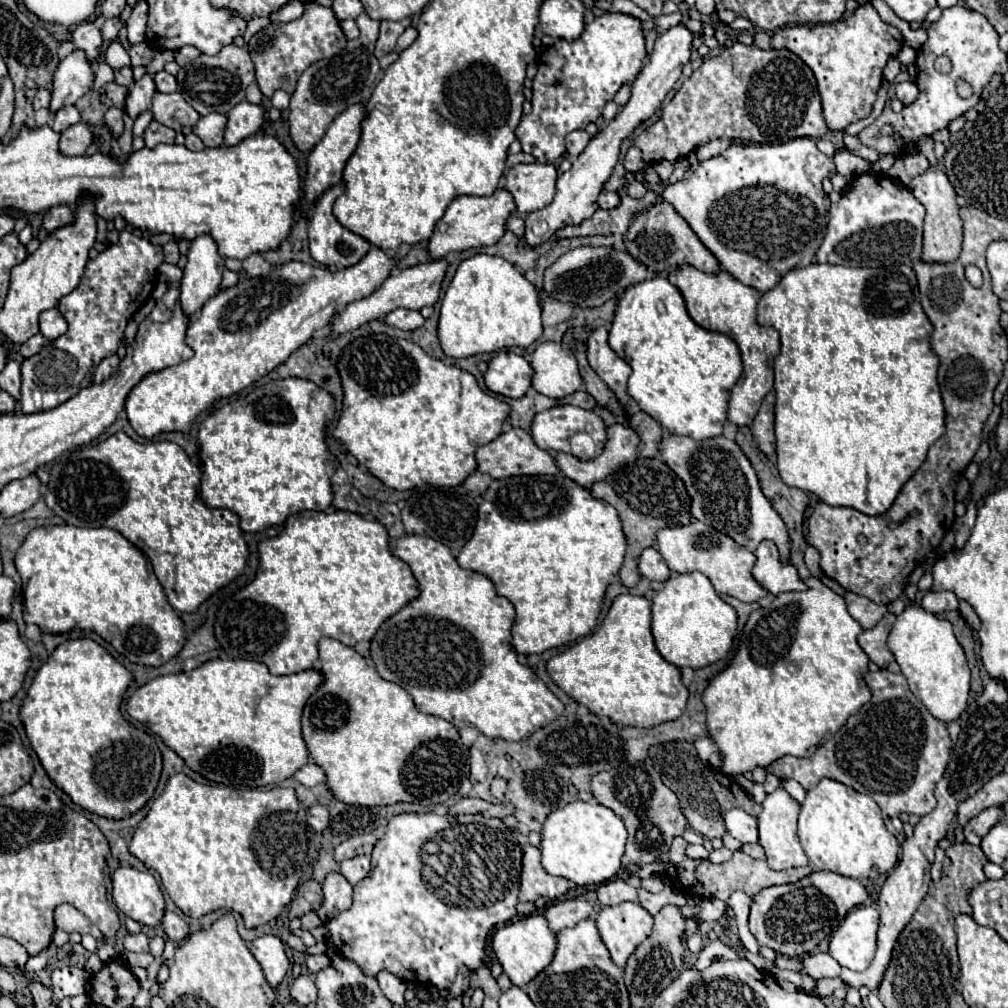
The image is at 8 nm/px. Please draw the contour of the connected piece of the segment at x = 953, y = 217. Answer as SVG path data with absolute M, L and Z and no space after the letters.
M929 169L923 175L911 181L911 193L921 201L927 209L925 215L925 231L923 231L923 253L921 261L925 263L953 263L961 253L963 243L963 221L959 215L957 195L949 179L941 169Z

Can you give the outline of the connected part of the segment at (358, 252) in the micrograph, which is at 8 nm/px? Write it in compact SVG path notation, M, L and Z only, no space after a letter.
M343 181L337 183L337 185L333 185L331 189L327 189L327 191L317 199L315 209L313 209L313 217L311 217L311 223L309 223L309 249L311 249L313 259L315 259L317 263L321 263L321 265L335 267L335 269L355 265L355 263L361 261L361 259L367 255L367 251L371 249L371 245L369 245L363 237L359 237L359 235L351 233L349 229L345 229L345 227L335 219L335 215L333 215L333 203L335 203L335 199L337 199L343 191L345 191L345 183L343 183Z

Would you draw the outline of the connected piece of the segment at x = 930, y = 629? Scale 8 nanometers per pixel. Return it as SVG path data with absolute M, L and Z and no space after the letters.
M911 603L897 617L887 639L887 647L895 655L901 673L907 677L911 693L927 707L927 711L943 723L957 721L967 709L969 669L965 653L953 635L951 623L925 613L925 609Z

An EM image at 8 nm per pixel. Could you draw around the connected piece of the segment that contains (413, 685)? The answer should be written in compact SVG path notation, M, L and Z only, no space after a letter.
M403 535L403 537L393 537L389 539L389 549L391 553L405 561L411 571L413 571L413 577L417 579L419 583L419 595L407 603L401 611L397 611L393 617L389 617L381 627L379 631L375 633L373 641L371 641L371 659L375 663L375 669L377 673L385 679L385 681L391 681L391 683L397 683L399 687L403 687L415 701L415 707L421 711L421 713L429 713L429 715L435 715L435 717L441 717L449 723L453 723L455 727L475 727L477 731L481 731L483 735L487 737L501 737L501 739L507 739L507 741L521 741L525 739L529 733L533 733L535 729L539 729L541 725L547 725L549 721L557 719L561 713L563 713L563 703L545 687L545 683L523 663L517 661L517 653L511 649L511 625L513 625L513 605L509 605L509 601L505 601L505 597L499 597L495 593L495 587L491 583L491 579L487 579L485 575L481 573L475 573L475 571L467 571L467 569L461 569L455 561L455 557L451 555L449 547L441 545L439 541L431 539L431 537L425 537L425 535Z

